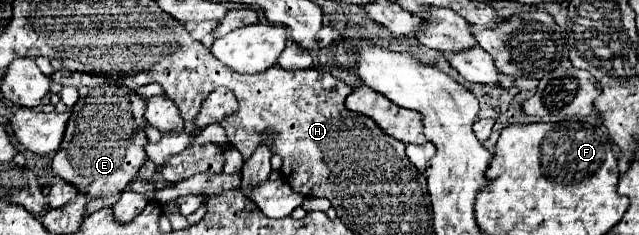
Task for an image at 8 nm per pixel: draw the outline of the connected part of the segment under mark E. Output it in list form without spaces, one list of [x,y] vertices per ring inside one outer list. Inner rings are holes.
[[[54,72],[52,80],[62,86],[76,86],[80,90],[80,98],[72,108],[72,118],[66,126],[62,146],[52,160],[54,174],[76,186],[78,192],[86,194],[90,200],[124,192],[124,188],[138,176],[138,170],[146,160],[146,100],[138,98],[134,92],[130,92],[130,88],[116,84],[116,80],[106,76]]]

